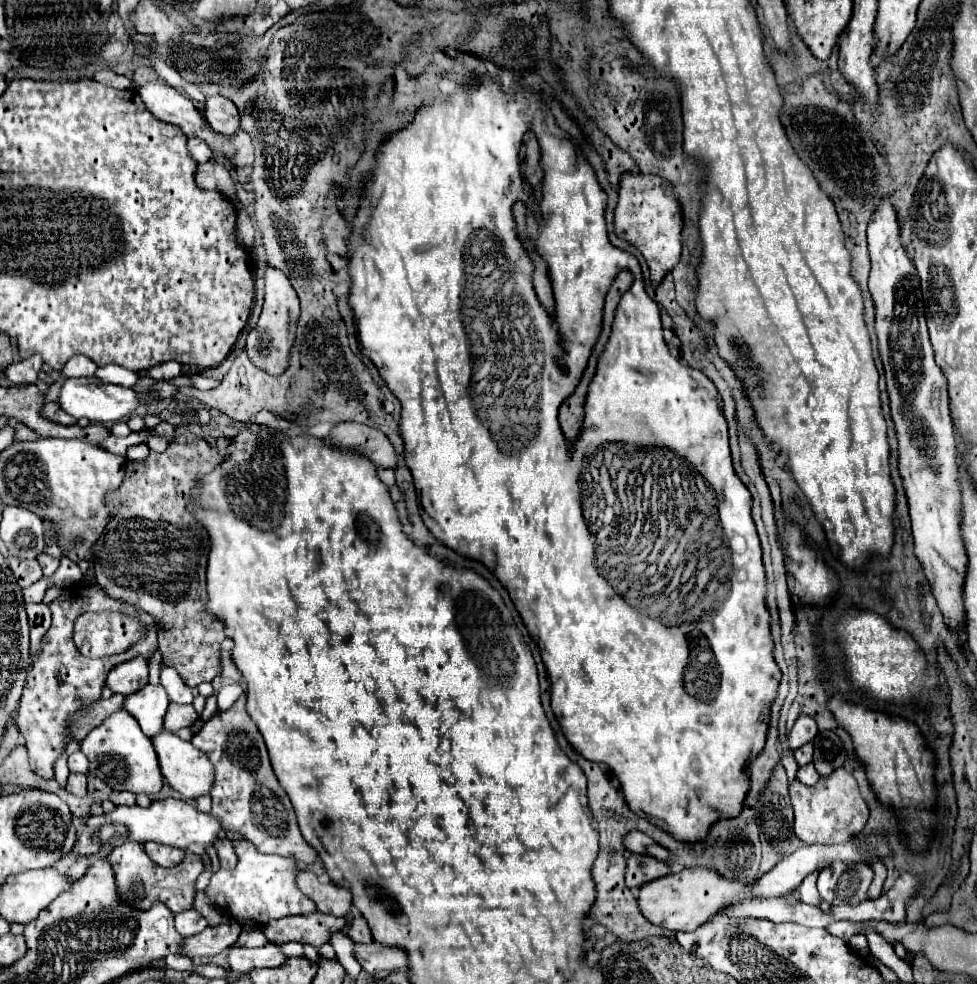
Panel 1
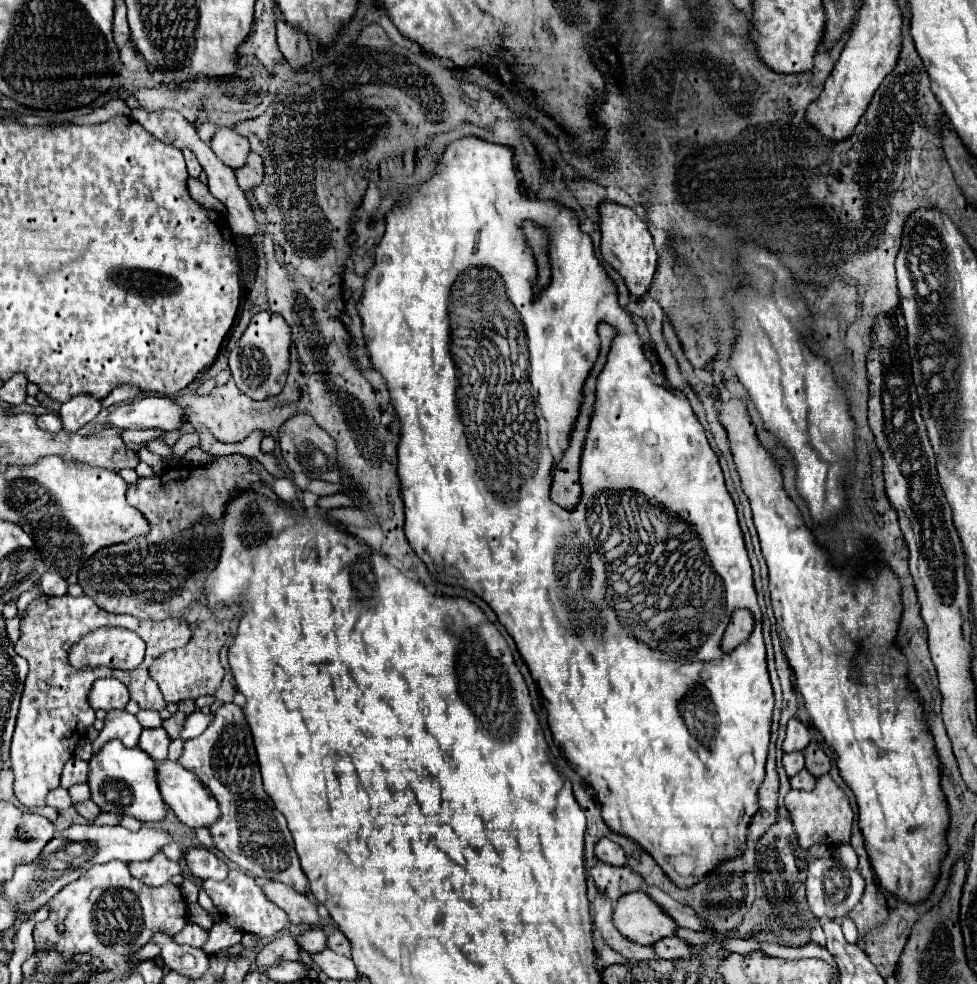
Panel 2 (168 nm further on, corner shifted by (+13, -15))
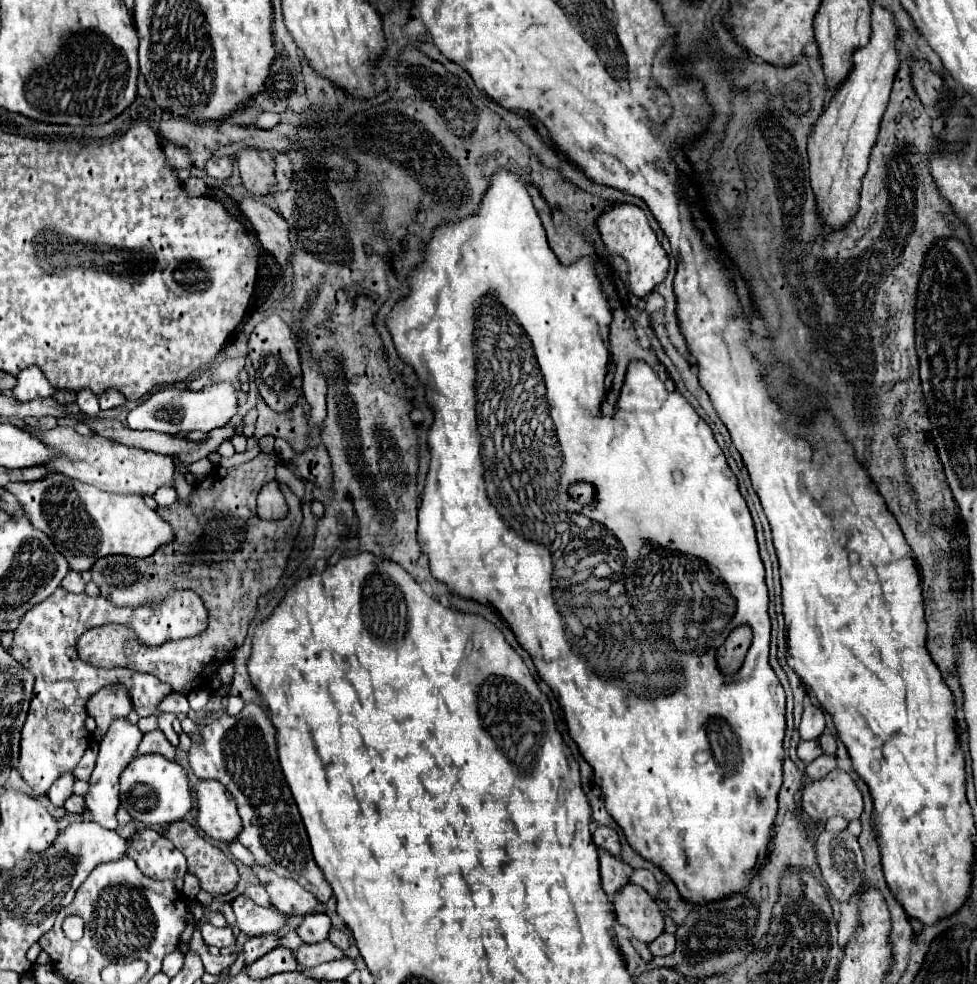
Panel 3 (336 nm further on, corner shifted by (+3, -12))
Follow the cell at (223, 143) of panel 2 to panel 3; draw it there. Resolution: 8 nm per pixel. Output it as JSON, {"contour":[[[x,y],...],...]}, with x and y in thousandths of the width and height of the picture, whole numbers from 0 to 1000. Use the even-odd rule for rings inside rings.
{"contour":[[[249,151],[249,155],[243,158],[245,174],[251,192],[257,198],[269,198],[279,196],[279,155],[265,155],[263,151]]]}

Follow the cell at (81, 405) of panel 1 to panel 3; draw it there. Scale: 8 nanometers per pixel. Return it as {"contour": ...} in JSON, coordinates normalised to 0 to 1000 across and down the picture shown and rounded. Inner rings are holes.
{"contour":[[[224,389],[210,393],[206,397],[191,397],[181,393],[169,393],[161,399],[157,399],[155,405],[146,408],[138,416],[134,416],[130,424],[130,432],[134,436],[155,436],[161,440],[193,440],[193,438],[218,438],[222,434],[228,434],[238,422],[243,420],[243,403],[234,389]]]}

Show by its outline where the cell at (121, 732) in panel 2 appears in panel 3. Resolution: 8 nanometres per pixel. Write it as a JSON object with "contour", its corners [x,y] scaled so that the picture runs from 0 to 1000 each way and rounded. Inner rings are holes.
{"contour":[[[126,729],[126,731],[114,733],[112,743],[107,745],[107,749],[101,755],[101,769],[99,769],[97,784],[91,792],[93,800],[91,800],[91,806],[87,808],[87,816],[89,816],[89,824],[93,826],[93,832],[110,842],[120,842],[118,824],[122,820],[122,786],[126,784],[130,773],[134,773],[134,769],[138,767],[142,755],[144,755],[144,749],[146,749],[144,741]]]}

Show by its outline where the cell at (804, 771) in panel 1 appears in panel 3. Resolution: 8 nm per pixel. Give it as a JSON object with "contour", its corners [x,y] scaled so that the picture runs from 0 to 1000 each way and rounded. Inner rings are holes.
{"contour":[[[840,767],[840,769],[836,769],[832,775],[828,775],[824,779],[824,788],[826,788],[826,792],[842,792],[855,779],[857,779],[855,767]]]}

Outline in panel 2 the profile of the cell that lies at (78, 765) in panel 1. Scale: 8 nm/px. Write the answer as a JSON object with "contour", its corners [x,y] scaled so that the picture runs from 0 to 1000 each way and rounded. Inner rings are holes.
{"contour":[[[73,770],[67,780],[64,780],[64,787],[62,787],[62,799],[64,801],[73,801],[77,797],[83,797],[83,795],[89,795],[89,789],[91,789],[91,776],[87,772],[81,772],[81,770]]]}

